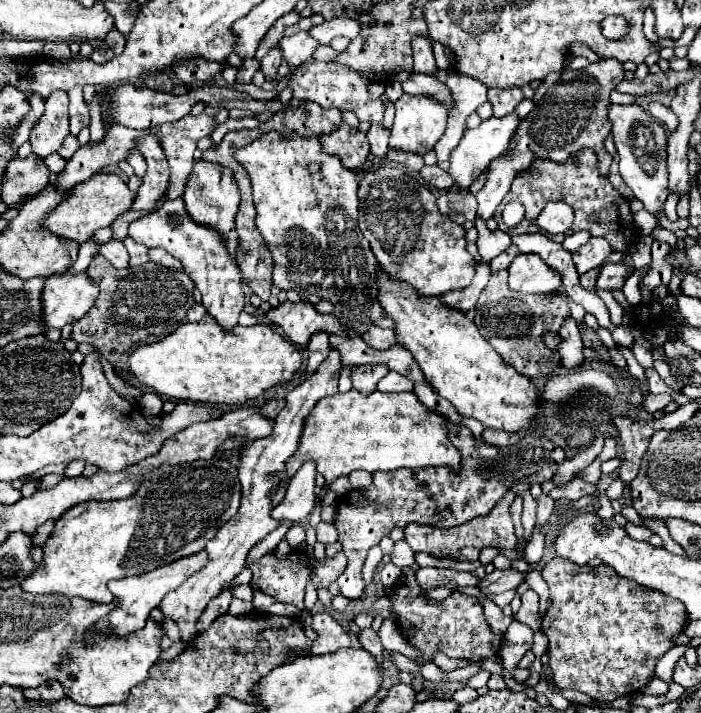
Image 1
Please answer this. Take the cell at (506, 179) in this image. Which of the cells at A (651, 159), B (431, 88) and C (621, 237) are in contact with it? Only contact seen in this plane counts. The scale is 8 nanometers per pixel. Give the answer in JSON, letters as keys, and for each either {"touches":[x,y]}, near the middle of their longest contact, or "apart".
{"A":{"touches":[609,120]},"B":"apart","C":{"touches":[555,163]}}

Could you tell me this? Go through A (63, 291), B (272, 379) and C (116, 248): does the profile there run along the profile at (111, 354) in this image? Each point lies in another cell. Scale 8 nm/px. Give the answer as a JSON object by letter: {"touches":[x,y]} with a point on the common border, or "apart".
{"A":{"touches":[99,290]},"B":{"touches":[157,340]},"C":{"touches":[110,262]}}

